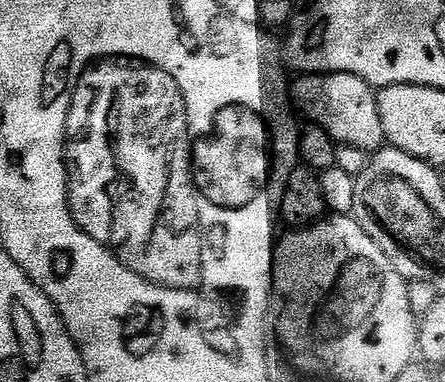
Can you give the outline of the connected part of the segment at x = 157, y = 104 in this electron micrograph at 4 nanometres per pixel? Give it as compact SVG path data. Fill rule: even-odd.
M102 64L102 68L86 72L86 80L82 80L78 96L74 96L74 112L70 112L70 164L74 164L74 201L70 204L70 213L93 240L102 240L105 236L103 224L105 239L118 261L149 284L189 292L201 285L202 228L198 226L198 216L194 216L194 192L190 192L190 176L186 176L186 112L182 112L182 96L178 96L178 88L174 88L170 76L162 76L162 72L154 72L154 68L130 68L130 64ZM82 140L94 140L94 144L86 144L86 152L82 152ZM74 144L78 144L78 164L74 164Z

